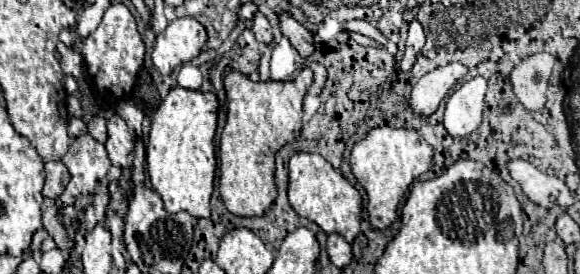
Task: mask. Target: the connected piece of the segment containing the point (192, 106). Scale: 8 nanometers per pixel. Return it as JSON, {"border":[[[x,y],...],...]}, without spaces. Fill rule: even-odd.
{"border":[[[173,88],[167,98],[159,104],[159,108],[151,116],[151,132],[147,144],[147,172],[151,186],[163,198],[167,212],[189,212],[193,218],[209,218],[211,214],[211,194],[213,194],[213,180],[215,180],[215,130],[217,130],[217,110],[219,100],[213,92],[201,90],[187,90],[187,88]]]}

